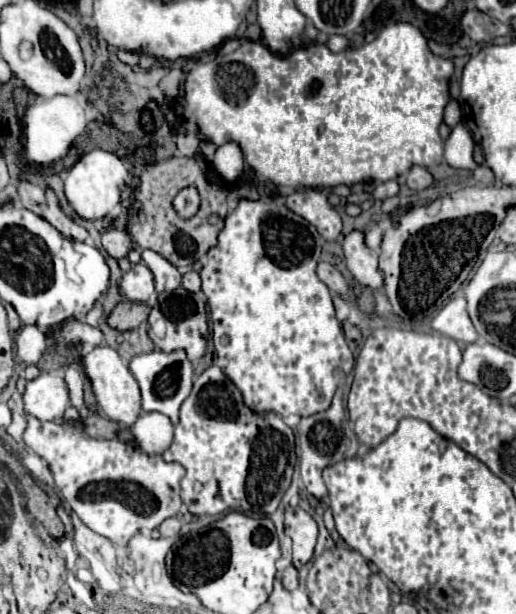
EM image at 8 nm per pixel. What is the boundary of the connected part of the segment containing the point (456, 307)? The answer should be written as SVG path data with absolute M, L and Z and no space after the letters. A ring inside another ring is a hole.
M456 294L432 320L432 328L444 336L454 338L462 344L472 344L478 340L478 334L470 322L468 310L466 310L466 298L462 294Z

